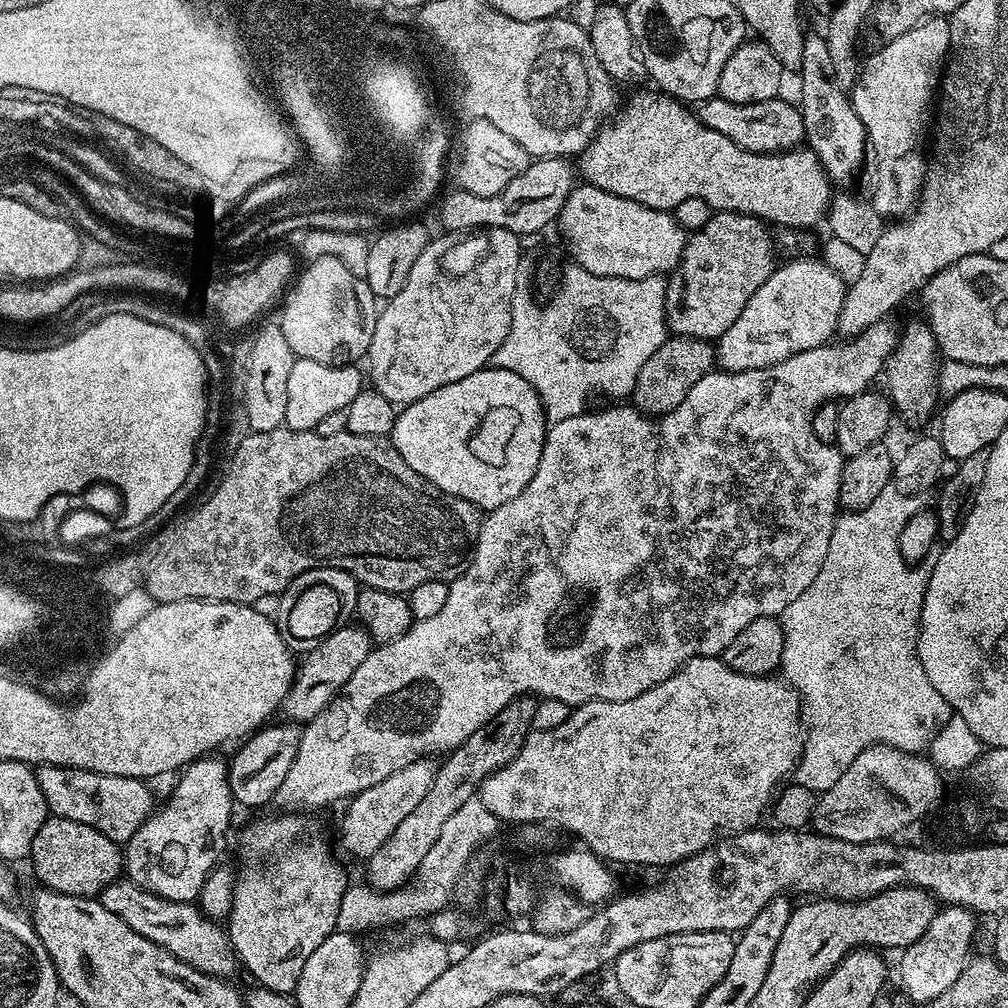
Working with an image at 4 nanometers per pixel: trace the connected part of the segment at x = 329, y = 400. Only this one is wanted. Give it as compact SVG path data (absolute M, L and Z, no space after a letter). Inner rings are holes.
M298 358L294 362L294 370L290 370L286 386L285 425L299 432L310 432L329 413L346 410L366 384L365 377L362 372L360 377L358 369L350 364L323 364Z

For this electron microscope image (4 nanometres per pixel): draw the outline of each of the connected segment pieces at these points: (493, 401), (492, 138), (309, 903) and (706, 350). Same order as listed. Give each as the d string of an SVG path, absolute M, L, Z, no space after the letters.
M489 366L483 368L481 372L470 374L470 378L462 378L458 382L450 382L450 386L442 386L438 390L434 390L426 398L418 398L413 404L403 405L396 413L396 421L392 427L390 439L392 445L398 450L398 454L414 471L422 474L422 478L426 478L443 492L449 492L463 500L469 500L481 510L491 510L510 502L510 498L518 498L518 494L522 494L522 490L530 482L530 478L534 478L534 470L538 466L538 458L542 454L545 431L544 407L540 405L540 396L534 390L534 386L530 386L530 382L526 382L526 378L522 378L510 370Z
M469 119L467 123L460 136L460 145L457 143L454 148L456 165L452 164L450 168L451 178L456 179L455 187L479 196L493 196L506 190L506 186L510 186L510 182L514 182L514 178L521 176L528 168L528 152L522 150L522 146L518 146L510 134L498 130L494 122Z
M276 814L280 816L272 816L269 820L256 820L253 824L248 824L244 828L244 833L240 836L240 872L238 868L238 879L233 883L232 886L232 908L229 910L226 917L226 931L228 934L228 941L232 944L232 950L236 953L236 959L242 965L243 971L244 968L249 972L250 975L253 976L255 983L259 985L261 988L265 988L266 990L274 990L275 992L283 992L285 994L295 993L296 987L298 986L298 974L302 974L302 966L306 966L306 958L310 958L310 954L314 954L314 949L317 948L319 944L321 944L325 938L327 938L332 932L337 931L336 923L338 922L338 914L340 913L340 903L342 902L342 898L344 897L344 891L348 888L350 883L349 877L344 877L344 872L342 869L336 865L336 860L332 857L333 849L330 847L328 849L328 844L323 840L322 837L318 836L316 833L312 832L312 828L307 824L306 821L303 820L303 815L300 814Z
M669 335L642 366L638 382L634 382L634 390L630 397L631 407L653 418L670 414L678 406L682 406L682 402L686 402L686 394L690 394L694 382L713 371L715 364L716 349L709 341Z

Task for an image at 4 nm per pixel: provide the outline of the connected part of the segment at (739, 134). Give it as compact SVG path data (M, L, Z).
M716 96L699 105L698 115L710 130L717 130L730 138L740 149L760 155L777 155L791 151L805 141L800 109L784 99L779 96L762 102L738 104Z

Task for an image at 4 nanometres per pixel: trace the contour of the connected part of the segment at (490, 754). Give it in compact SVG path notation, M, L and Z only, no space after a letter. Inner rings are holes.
M529 695L516 697L506 706L502 706L502 710L498 710L498 714L494 714L494 718L486 722L486 726L474 730L474 734L470 734L466 742L462 742L443 757L444 764L442 760L437 767L434 782L430 782L430 790L426 790L422 802L418 802L418 807L395 828L394 834L390 834L386 842L382 842L380 849L368 857L368 887L375 888L377 892L395 892L411 881L422 863L422 858L432 849L437 837L440 837L442 826L450 814L461 809L461 805L477 795L480 783L490 778L494 770L506 766L506 762L510 762L510 758L518 754L522 742L533 731L531 718L536 703Z

